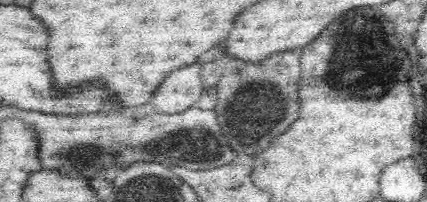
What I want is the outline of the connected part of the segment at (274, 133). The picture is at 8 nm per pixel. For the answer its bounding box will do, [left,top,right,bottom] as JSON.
[213,51,300,157]

